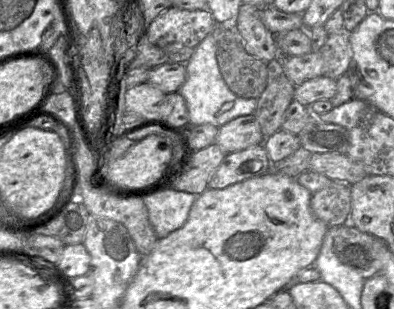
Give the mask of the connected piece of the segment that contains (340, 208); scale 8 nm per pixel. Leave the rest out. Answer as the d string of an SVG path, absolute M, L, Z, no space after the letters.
M331 180L323 189L312 194L310 208L314 216L329 228L349 222L351 185Z

